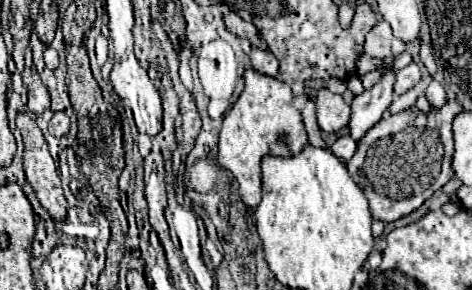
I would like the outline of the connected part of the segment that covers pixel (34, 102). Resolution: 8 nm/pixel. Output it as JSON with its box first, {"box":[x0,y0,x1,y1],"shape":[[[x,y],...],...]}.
{"box":[22,60,50,114],"shape":[[[26,60],[26,68],[22,72],[22,78],[24,78],[24,84],[28,86],[28,108],[34,114],[42,114],[44,110],[48,110],[50,108],[50,94],[48,94],[48,88],[42,84],[32,60],[30,60],[30,64]]]}

